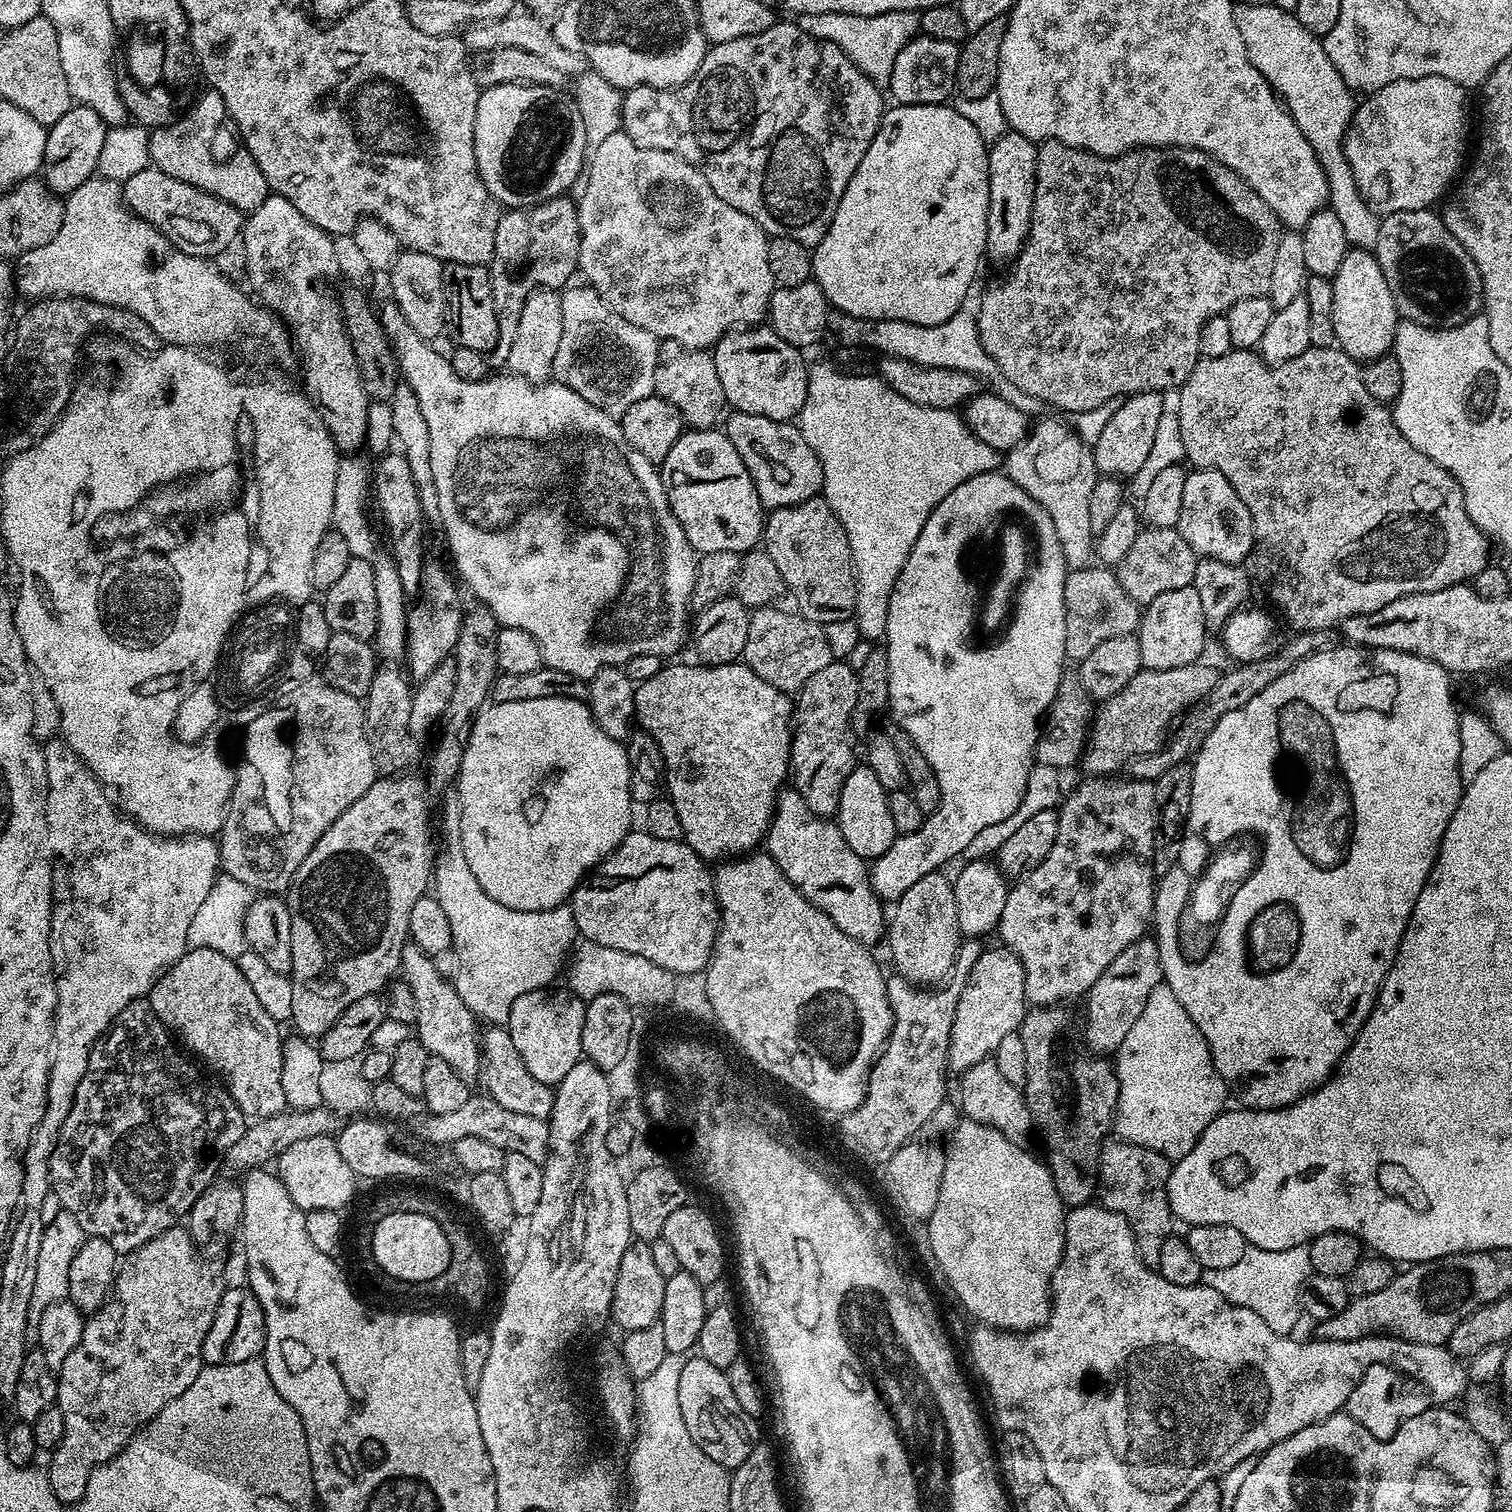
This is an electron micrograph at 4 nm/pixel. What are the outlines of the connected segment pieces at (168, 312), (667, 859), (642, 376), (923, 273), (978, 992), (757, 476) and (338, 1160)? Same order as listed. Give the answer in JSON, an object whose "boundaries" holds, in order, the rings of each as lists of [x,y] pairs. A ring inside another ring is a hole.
{"boundaries":[[[[93,178],[87,180],[82,186],[78,186],[78,190],[67,193],[64,200],[64,217],[62,218],[62,226],[58,226],[58,234],[54,234],[54,238],[50,238],[50,242],[46,242],[46,246],[38,246],[34,250],[30,250],[26,254],[15,257],[14,260],[14,288],[17,293],[20,292],[24,296],[29,296],[30,299],[36,300],[32,302],[40,302],[45,298],[79,298],[84,302],[91,302],[94,304],[109,304],[114,306],[118,310],[124,310],[124,307],[128,307],[127,310],[133,316],[140,316],[150,326],[150,330],[154,330],[154,334],[159,338],[161,342],[168,346],[184,346],[189,342],[188,340],[196,340],[200,336],[200,328],[207,329],[212,325],[212,302],[214,302],[214,284],[212,282],[206,282],[206,258],[202,256],[191,256],[186,254],[182,250],[176,248],[176,254],[170,254],[166,260],[164,260],[164,266],[156,272],[156,268],[148,268],[146,266],[146,256],[150,250],[154,250],[154,246],[164,246],[168,240],[160,232],[154,234],[156,227],[150,224],[150,230],[146,230],[147,222],[139,220],[137,216],[132,215],[128,211],[127,207],[122,203],[122,188],[117,181],[106,180],[103,178]]],[[[633,830],[629,832],[628,837],[624,839],[605,860],[600,861],[595,868],[592,869],[590,875],[581,880],[576,888],[572,891],[570,897],[570,907],[574,914],[574,922],[576,923],[577,933],[587,943],[597,944],[598,946],[610,946],[614,950],[626,950],[626,954],[638,954],[642,958],[650,958],[650,962],[654,962],[658,966],[662,966],[673,974],[688,976],[691,972],[697,974],[703,973],[708,967],[708,959],[712,956],[712,947],[716,945],[716,934],[720,922],[720,905],[716,902],[716,881],[713,873],[708,872],[709,865],[701,860],[700,855],[687,844],[680,840],[663,840],[662,838],[654,838],[648,832],[643,830]]],[[[591,286],[572,287],[565,287],[560,297],[562,339],[558,341],[558,354],[554,354],[552,376],[555,383],[582,394],[590,406],[619,418],[634,402],[655,393],[654,370],[660,341],[650,330],[626,322]]],[[[947,103],[896,104],[889,107],[880,119],[878,130],[870,142],[870,150],[866,150],[862,162],[858,162],[858,170],[854,170],[854,178],[850,178],[826,234],[814,245],[812,280],[835,311],[845,312],[859,320],[901,320],[914,322],[918,326],[938,326],[965,307],[964,299],[972,288],[972,279],[980,268],[980,259],[985,259],[987,246],[988,148],[978,130]]],[[[985,947],[970,970],[968,982],[958,998],[958,1010],[954,1010],[954,1026],[950,1026],[948,1047],[949,1069],[963,1074],[970,1066],[989,1059],[998,1042],[1002,1042],[1006,1034],[1019,1029],[1025,1011],[1022,962],[1006,947]]],[[[733,411],[731,415],[728,421],[723,421],[722,431],[734,450],[738,450],[746,470],[750,470],[750,478],[765,509],[794,506],[821,495],[824,486],[822,462],[818,462],[818,454],[810,450],[795,423],[738,411]]],[[[325,1134],[315,1136],[314,1138],[302,1138],[302,1142],[294,1142],[294,1146],[290,1146],[290,1150],[286,1150],[279,1156],[278,1175],[281,1182],[286,1186],[286,1190],[290,1194],[290,1198],[294,1198],[294,1202],[299,1208],[305,1212],[313,1212],[314,1210],[344,1210],[344,1207],[352,1200],[358,1192],[358,1177],[350,1170],[350,1166],[346,1164],[342,1154],[339,1153],[337,1141],[331,1135]]]]}

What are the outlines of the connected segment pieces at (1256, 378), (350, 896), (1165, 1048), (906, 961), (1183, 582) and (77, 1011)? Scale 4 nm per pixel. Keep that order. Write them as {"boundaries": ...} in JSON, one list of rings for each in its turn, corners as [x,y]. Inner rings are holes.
{"boundaries":[[[[1339,346],[1334,348],[1307,348],[1302,354],[1298,354],[1298,358],[1287,360],[1275,366],[1267,364],[1264,357],[1252,350],[1233,350],[1222,354],[1222,358],[1202,358],[1194,366],[1194,370],[1190,374],[1190,378],[1186,378],[1186,382],[1178,389],[1180,401],[1174,405],[1174,411],[1178,422],[1182,426],[1182,446],[1184,447],[1184,455],[1187,463],[1193,469],[1213,468],[1215,472],[1220,472],[1222,478],[1226,478],[1226,482],[1230,482],[1230,486],[1234,486],[1234,494],[1238,494],[1238,498],[1242,498],[1242,502],[1246,502],[1246,510],[1252,519],[1252,538],[1254,541],[1254,561],[1256,560],[1256,576],[1254,572],[1254,580],[1261,584],[1268,591],[1268,596],[1274,603],[1280,607],[1280,612],[1296,627],[1300,632],[1319,632],[1321,630],[1332,630],[1343,625],[1346,618],[1351,616],[1361,616],[1362,614],[1370,614],[1374,610],[1382,610],[1382,606],[1386,606],[1390,602],[1394,602],[1403,596],[1413,596],[1419,592],[1433,592],[1434,590],[1442,590],[1449,588],[1455,584],[1463,584],[1471,581],[1473,576],[1478,574],[1478,570],[1482,570],[1490,563],[1488,556],[1488,547],[1490,541],[1487,536],[1481,532],[1478,526],[1474,526],[1474,522],[1466,514],[1466,506],[1464,505],[1464,495],[1458,486],[1458,482],[1451,474],[1442,466],[1438,466],[1429,456],[1422,454],[1422,450],[1414,450],[1414,446],[1410,446],[1410,442],[1406,442],[1406,438],[1402,434],[1402,430],[1398,430],[1396,420],[1393,418],[1389,405],[1378,402],[1374,398],[1370,398],[1370,393],[1366,391],[1366,386],[1362,386],[1362,374],[1360,373],[1361,365],[1352,357],[1347,356]]],[[[388,774],[383,778],[377,778],[318,838],[318,842],[306,854],[302,866],[294,874],[292,883],[286,889],[286,903],[290,916],[290,950],[292,951],[292,970],[290,979],[293,986],[293,1012],[290,1019],[291,1026],[305,1038],[321,1038],[331,1027],[338,1022],[341,1014],[348,1006],[367,995],[374,995],[387,989],[390,981],[400,972],[400,959],[404,945],[409,943],[408,923],[410,922],[410,910],[414,910],[414,902],[426,895],[430,888],[430,881],[434,876],[434,851],[432,852],[432,812],[428,809],[428,784],[420,776],[408,776],[412,774]]],[[[1163,982],[1150,990],[1150,998],[1146,1006],[1142,1006],[1142,1014],[1138,1014],[1134,1026],[1130,1026],[1130,1034],[1126,1034],[1122,1046],[1114,1053],[1114,1067],[1118,1080],[1115,1135],[1131,1144],[1146,1146],[1170,1162],[1181,1160],[1190,1154],[1190,1150],[1194,1150],[1194,1142],[1198,1142],[1212,1119],[1225,1111],[1224,1099],[1230,1096],[1228,1085],[1214,1066],[1202,1030],[1194,1026],[1194,1018],[1182,1010],[1182,1002],[1178,1002],[1174,990]]],[[[941,871],[931,872],[904,891],[893,908],[894,914],[891,913],[886,928],[886,941],[896,963],[895,971],[917,986],[936,986],[947,981],[962,943],[953,883]]],[[[1145,527],[1134,538],[1134,546],[1130,546],[1126,558],[1115,569],[1115,579],[1130,594],[1135,604],[1146,606],[1158,594],[1166,594],[1166,590],[1182,590],[1191,585],[1198,557],[1196,551],[1180,536],[1176,528]]],[[[56,738],[49,744],[43,745],[44,761],[46,762],[46,782],[48,783],[48,797],[46,798],[46,822],[48,823],[47,851],[52,862],[52,968],[56,971],[56,1021],[52,1027],[52,1065],[48,1075],[48,1105],[40,1119],[40,1125],[32,1132],[32,1143],[24,1152],[24,1177],[22,1178],[22,1208],[29,1212],[30,1217],[36,1218],[39,1207],[48,1192],[52,1191],[50,1178],[50,1157],[56,1145],[60,1128],[72,1109],[74,1094],[78,1090],[78,1082],[86,1074],[86,1066],[90,1058],[90,1050],[99,1036],[111,1026],[114,1018],[130,1006],[130,1002],[142,1000],[151,992],[156,981],[164,975],[165,971],[178,963],[188,951],[188,931],[194,913],[202,907],[206,894],[210,894],[210,886],[214,886],[216,877],[221,875],[220,845],[211,835],[189,834],[173,838],[163,834],[153,834],[135,820],[122,814],[121,809],[114,803],[113,797],[106,791],[105,785],[82,762],[82,758],[75,752],[63,738]]]]}

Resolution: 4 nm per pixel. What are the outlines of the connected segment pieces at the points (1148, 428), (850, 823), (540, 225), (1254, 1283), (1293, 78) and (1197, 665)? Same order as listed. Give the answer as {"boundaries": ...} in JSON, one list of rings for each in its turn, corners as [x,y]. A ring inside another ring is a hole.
{"boundaries":[[[[1135,392],[1123,401],[1120,409],[1115,410],[1102,434],[1099,435],[1094,451],[1096,471],[1104,478],[1131,478],[1142,470],[1150,454],[1150,445],[1158,430],[1158,418],[1166,411],[1165,397],[1159,392]]],[[[857,766],[852,769],[850,778],[842,785],[842,798],[838,802],[838,810],[834,823],[842,830],[842,838],[846,838],[846,846],[854,850],[864,861],[877,860],[882,854],[891,852],[898,835],[894,826],[894,818],[890,818],[890,802],[888,792],[878,782],[874,770],[867,766]]],[[[568,194],[556,196],[553,200],[531,204],[528,208],[505,211],[500,217],[498,234],[494,234],[494,254],[490,261],[494,314],[498,318],[498,342],[490,353],[490,364],[493,369],[503,369],[508,363],[510,346],[514,346],[518,322],[522,319],[522,306],[526,306],[528,295],[542,288],[563,289],[571,281],[568,279],[574,274],[577,275],[580,262],[580,214],[577,201],[573,197],[571,200],[570,197]]],[[[1303,1244],[1290,1250],[1262,1250],[1249,1246],[1234,1262],[1234,1266],[1226,1266],[1222,1270],[1203,1269],[1202,1280],[1208,1287],[1218,1290],[1222,1298],[1231,1304],[1242,1306],[1246,1310],[1254,1310],[1270,1330],[1281,1334],[1291,1333],[1296,1319],[1301,1319],[1302,1312],[1298,1307],[1302,1282],[1312,1275],[1310,1254]]],[[[1265,2],[1262,6],[1237,3],[1234,7],[1234,23],[1238,25],[1238,34],[1242,34],[1242,42],[1246,42],[1246,54],[1250,54],[1250,62],[1254,62],[1262,78],[1266,78],[1268,85],[1280,97],[1298,130],[1302,130],[1316,152],[1328,179],[1327,207],[1338,214],[1349,245],[1353,248],[1375,249],[1381,217],[1362,198],[1344,153],[1344,135],[1348,133],[1357,101],[1352,89],[1346,86],[1342,74],[1338,74],[1334,62],[1330,62],[1321,37],[1310,34],[1310,30],[1298,22],[1295,12],[1282,10],[1275,2]]],[[[1199,660],[1169,670],[1142,668],[1118,694],[1101,701],[1089,727],[1089,740],[1081,753],[1080,766],[1087,771],[1085,773],[1110,776],[1118,769],[1121,771],[1134,757],[1159,751],[1171,720],[1179,719],[1217,684],[1219,670],[1204,663]]]]}

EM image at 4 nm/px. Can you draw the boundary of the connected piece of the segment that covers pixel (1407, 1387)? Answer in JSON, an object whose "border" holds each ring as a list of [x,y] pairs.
{"border":[[[1375,1363],[1366,1370],[1344,1407],[1345,1415],[1362,1425],[1378,1441],[1388,1441],[1410,1417],[1417,1417],[1433,1405],[1431,1393],[1406,1379],[1387,1364]]]}

